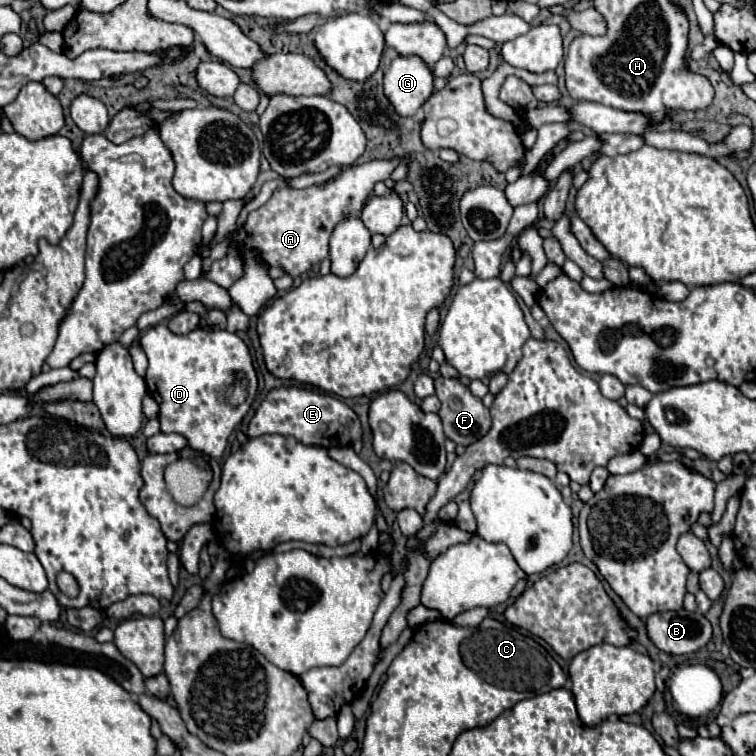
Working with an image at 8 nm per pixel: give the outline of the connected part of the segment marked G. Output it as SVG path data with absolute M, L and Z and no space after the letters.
M398 55L384 73L384 93L398 115L412 117L432 95L432 71L418 57Z

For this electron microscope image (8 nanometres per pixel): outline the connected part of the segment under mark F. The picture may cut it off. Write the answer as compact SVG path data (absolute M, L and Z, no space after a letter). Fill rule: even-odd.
M438 377L434 385L436 397L442 403L438 415L444 423L444 433L448 439L466 447L488 433L492 421L482 399L474 397L458 379Z

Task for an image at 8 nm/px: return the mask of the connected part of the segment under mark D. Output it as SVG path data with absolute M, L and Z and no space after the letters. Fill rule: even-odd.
M166 323L148 327L142 333L140 343L150 361L144 379L148 393L160 405L158 419L162 433L180 433L188 439L192 449L222 459L228 437L248 413L258 387L246 343L230 331L194 329L188 335L176 335ZM244 379L248 381L246 401L240 405L226 403L226 387Z

